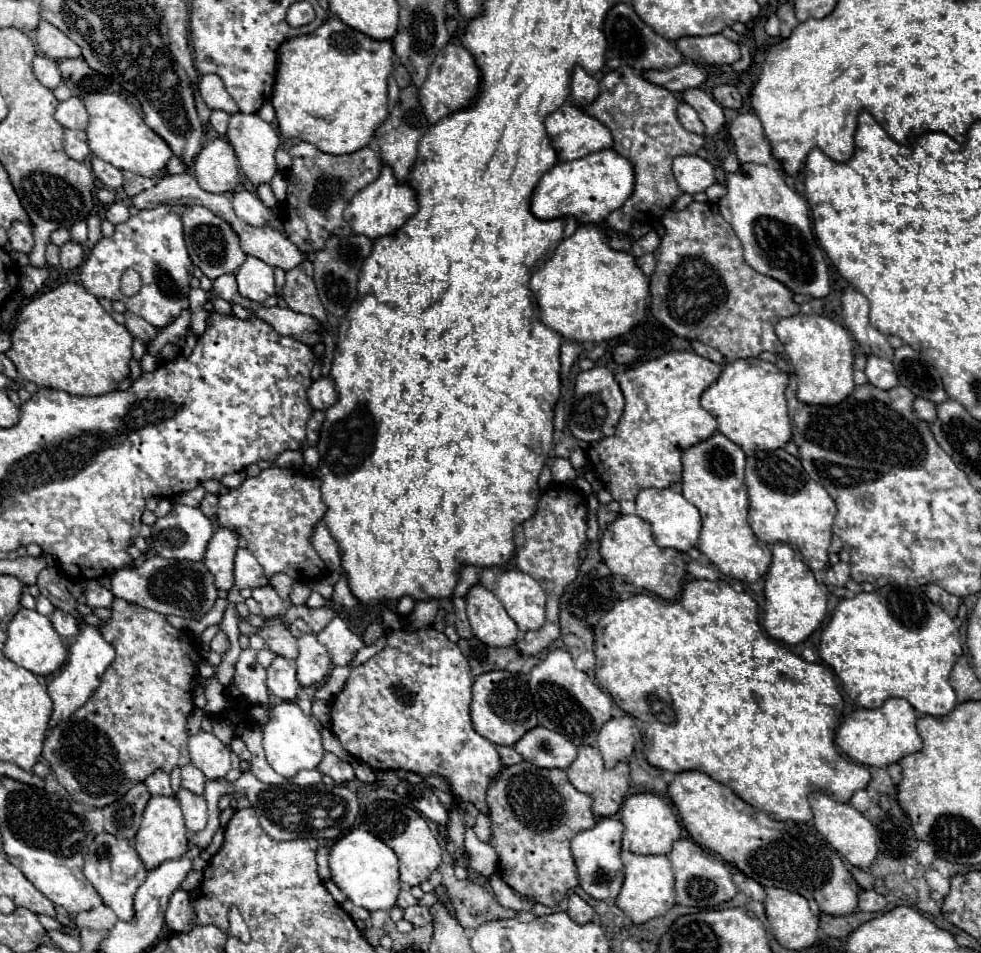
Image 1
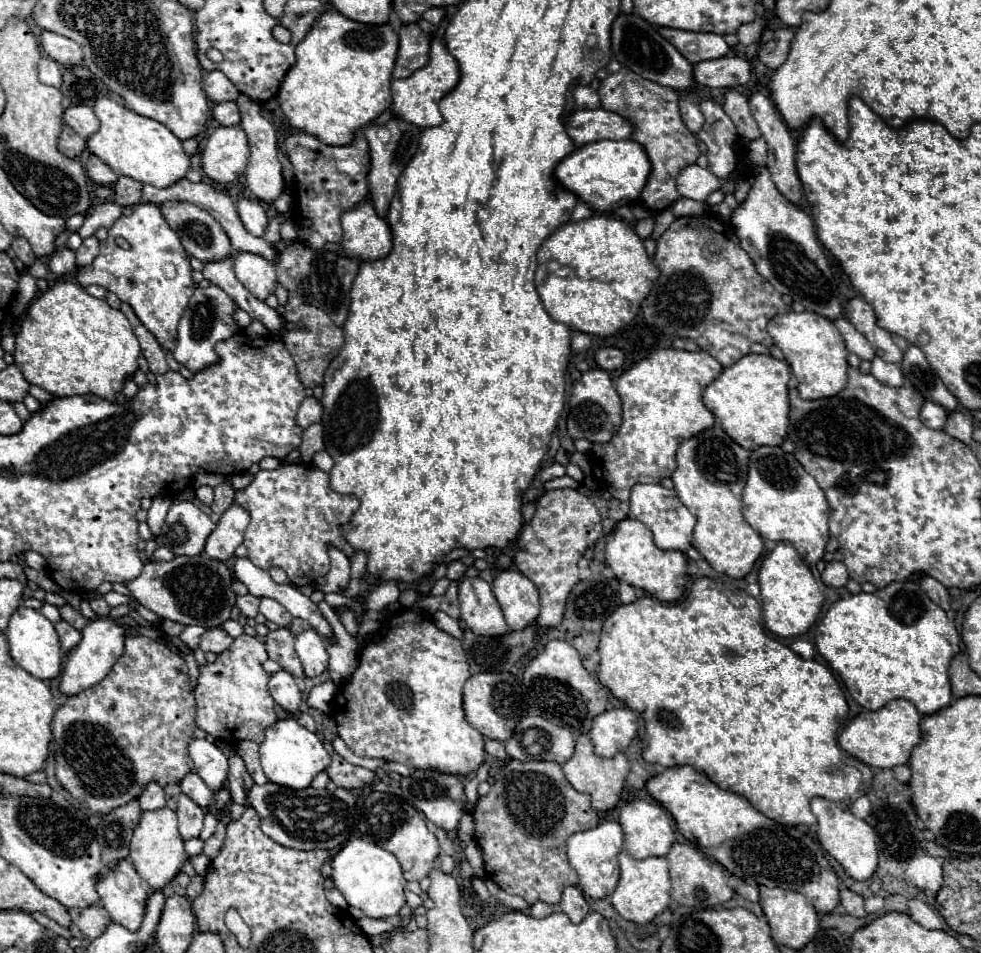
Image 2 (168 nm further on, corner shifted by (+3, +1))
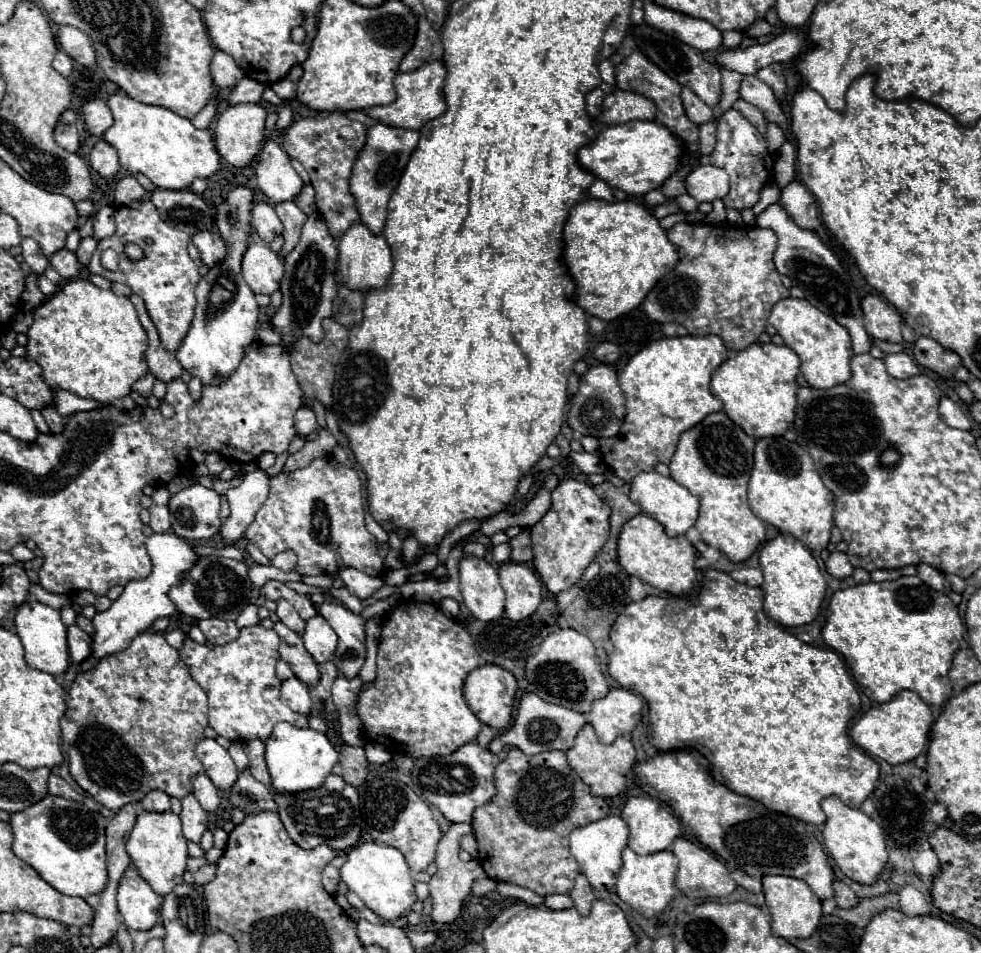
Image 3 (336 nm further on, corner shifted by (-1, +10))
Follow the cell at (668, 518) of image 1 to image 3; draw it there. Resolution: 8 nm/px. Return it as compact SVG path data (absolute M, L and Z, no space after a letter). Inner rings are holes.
M641 472L631 482L631 494L629 498L641 506L643 512L651 514L659 524L663 524L667 536L681 536L685 534L697 520L699 514L699 500L681 484L677 484L673 478L665 478L657 472Z

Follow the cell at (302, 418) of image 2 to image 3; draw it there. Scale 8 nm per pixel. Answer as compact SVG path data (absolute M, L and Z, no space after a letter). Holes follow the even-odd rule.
M301 406L295 414L295 428L297 428L297 434L305 436L305 434L311 434L317 430L317 418L315 418L315 412L311 410L311 406Z

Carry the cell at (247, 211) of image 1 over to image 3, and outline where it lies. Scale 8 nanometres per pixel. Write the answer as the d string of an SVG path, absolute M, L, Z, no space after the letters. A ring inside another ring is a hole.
M255 202L251 208L251 226L263 242L271 242L275 234L283 232L283 224L277 218L273 206L269 202Z

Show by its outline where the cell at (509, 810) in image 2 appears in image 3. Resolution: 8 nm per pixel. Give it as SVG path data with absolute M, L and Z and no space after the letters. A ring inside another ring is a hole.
M511 748L507 758L495 768L495 788L497 794L485 806L479 806L473 814L473 832L479 844L479 860L487 876L493 880L525 886L539 896L569 894L581 868L569 854L567 836L577 826L605 818L609 814L607 802L603 798L591 796L589 786L577 776L573 768L569 768L565 754L559 750L527 756L517 748Z

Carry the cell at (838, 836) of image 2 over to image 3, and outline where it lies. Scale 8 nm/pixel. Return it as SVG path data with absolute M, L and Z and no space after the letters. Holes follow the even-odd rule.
M827 796L821 802L821 808L827 814L823 826L823 842L831 852L835 864L841 868L845 876L849 876L855 882L861 884L875 882L877 874L883 870L887 862L887 850L885 850L885 838L881 826L873 818L863 814L859 808L845 806L837 796Z

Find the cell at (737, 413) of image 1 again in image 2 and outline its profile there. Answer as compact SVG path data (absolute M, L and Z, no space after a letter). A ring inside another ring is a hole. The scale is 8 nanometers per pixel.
M749 353L721 371L705 389L703 403L715 415L723 431L741 447L753 451L761 445L781 445L789 427L789 379L791 369L785 361L771 355Z

